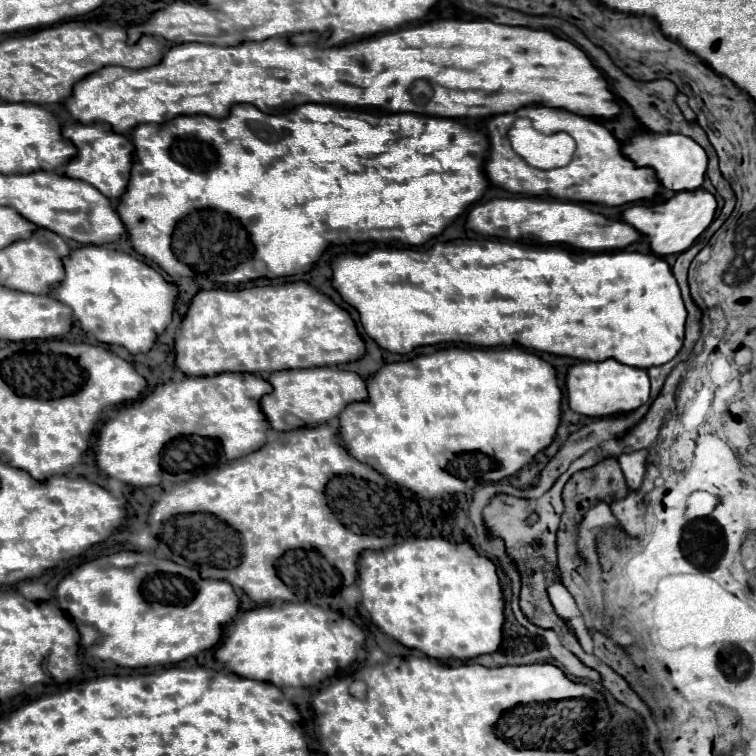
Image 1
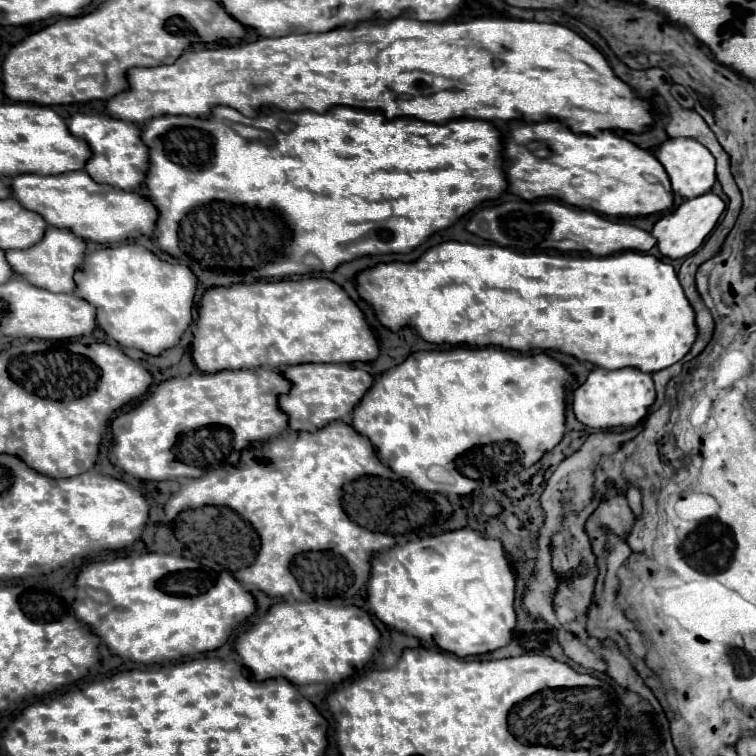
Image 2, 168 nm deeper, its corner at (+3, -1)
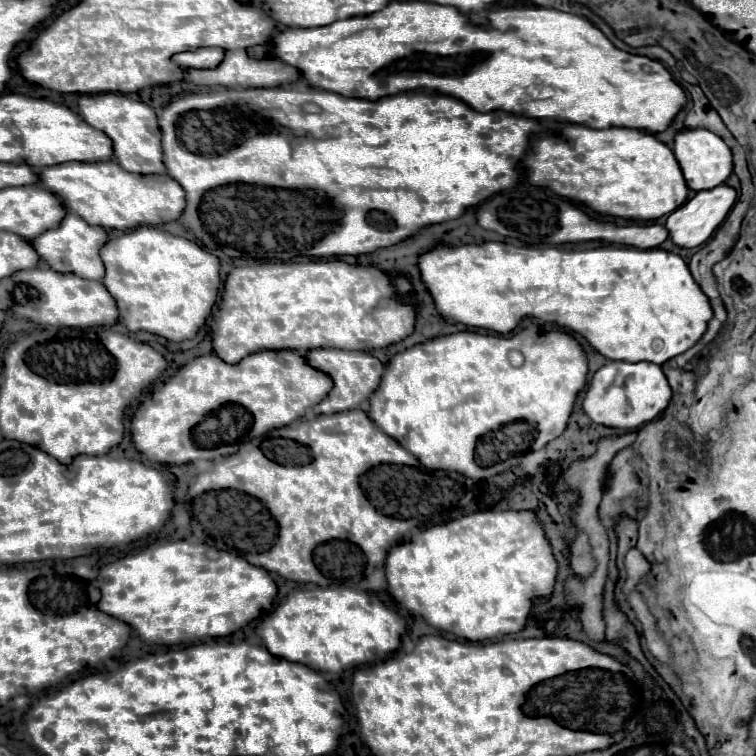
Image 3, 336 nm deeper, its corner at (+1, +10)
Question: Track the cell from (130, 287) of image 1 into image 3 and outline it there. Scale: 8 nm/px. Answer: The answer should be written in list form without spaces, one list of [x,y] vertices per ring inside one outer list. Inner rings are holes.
[[[141,226],[119,238],[111,238],[101,248],[101,260],[107,270],[103,284],[115,296],[119,312],[121,312],[121,322],[131,332],[147,330],[151,334],[163,336],[173,342],[195,338],[197,332],[205,326],[205,320],[211,314],[213,304],[217,302],[219,284],[221,284],[219,258],[215,254],[205,252],[201,246],[197,246],[195,242],[191,242],[183,236],[173,236],[173,234],[153,228],[153,226]]]

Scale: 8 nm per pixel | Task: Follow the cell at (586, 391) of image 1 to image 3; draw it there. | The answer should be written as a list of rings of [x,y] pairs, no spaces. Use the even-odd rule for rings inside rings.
[[[607,362],[595,372],[583,400],[583,410],[601,426],[635,432],[653,422],[669,406],[671,396],[673,392],[661,366],[651,362]]]

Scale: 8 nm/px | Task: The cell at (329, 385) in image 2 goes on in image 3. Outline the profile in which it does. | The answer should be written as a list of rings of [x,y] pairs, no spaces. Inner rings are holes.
[[[315,348],[305,358],[311,366],[319,368],[321,372],[327,372],[335,382],[333,390],[325,396],[325,400],[313,408],[315,414],[335,414],[335,412],[359,408],[375,392],[375,388],[379,386],[381,374],[383,374],[383,364],[367,352],[351,352],[351,350],[337,350],[337,348]]]

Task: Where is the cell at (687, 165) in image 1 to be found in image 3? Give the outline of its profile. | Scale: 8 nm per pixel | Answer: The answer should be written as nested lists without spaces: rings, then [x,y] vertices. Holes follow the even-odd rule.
[[[683,130],[675,136],[673,152],[677,162],[681,164],[683,176],[691,190],[711,190],[723,184],[733,172],[733,154],[731,148],[713,132],[709,130]]]

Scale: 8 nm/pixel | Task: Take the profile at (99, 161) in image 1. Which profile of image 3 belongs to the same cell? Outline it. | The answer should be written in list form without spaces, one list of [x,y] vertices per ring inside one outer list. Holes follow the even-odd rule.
[[[93,94],[79,98],[81,116],[93,128],[105,132],[113,140],[113,150],[117,162],[127,172],[137,174],[165,174],[163,164],[163,150],[161,150],[161,130],[157,124],[155,110],[141,102],[121,94]]]

